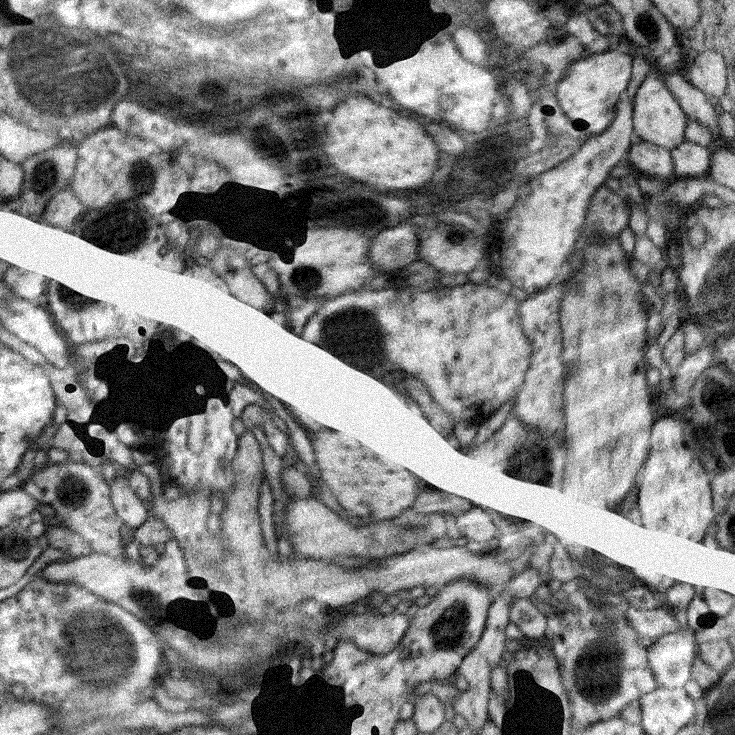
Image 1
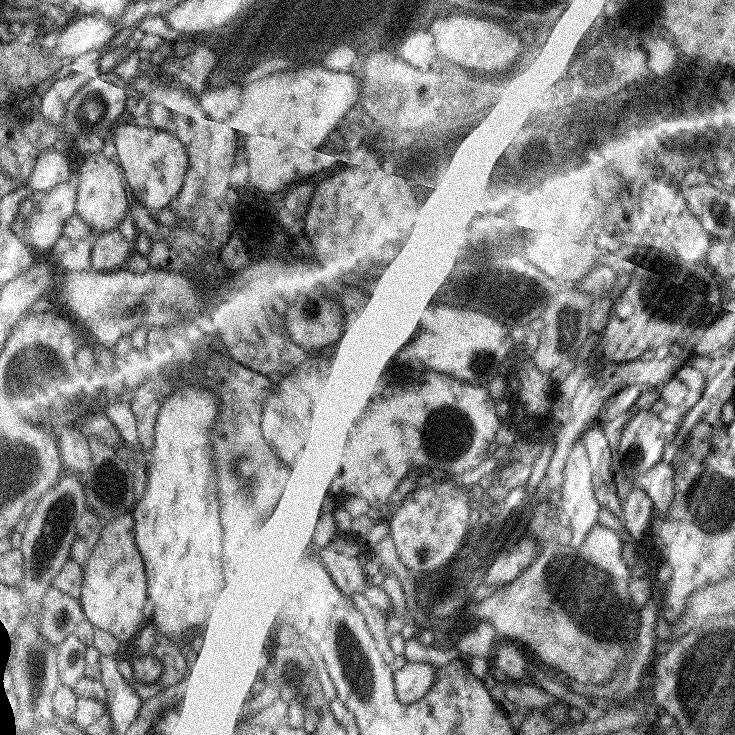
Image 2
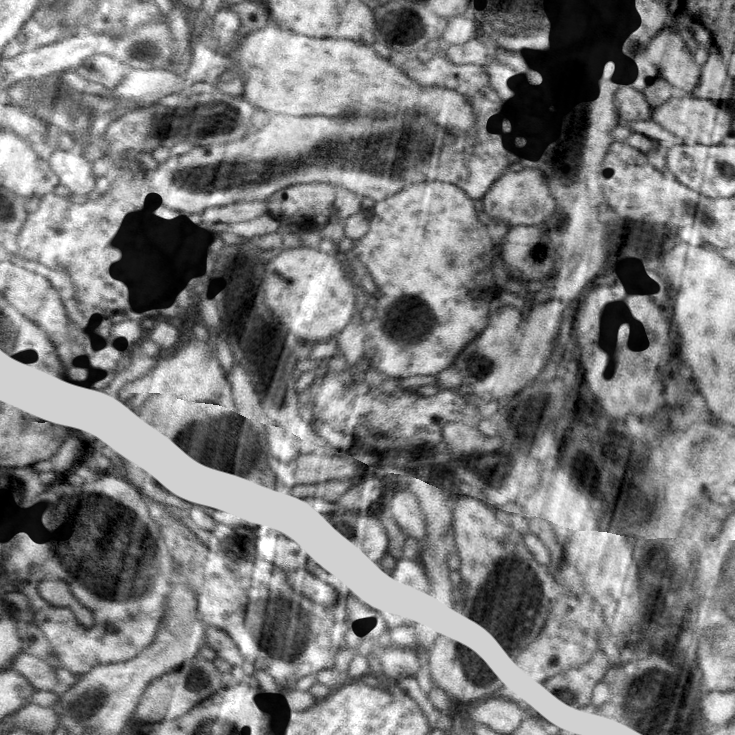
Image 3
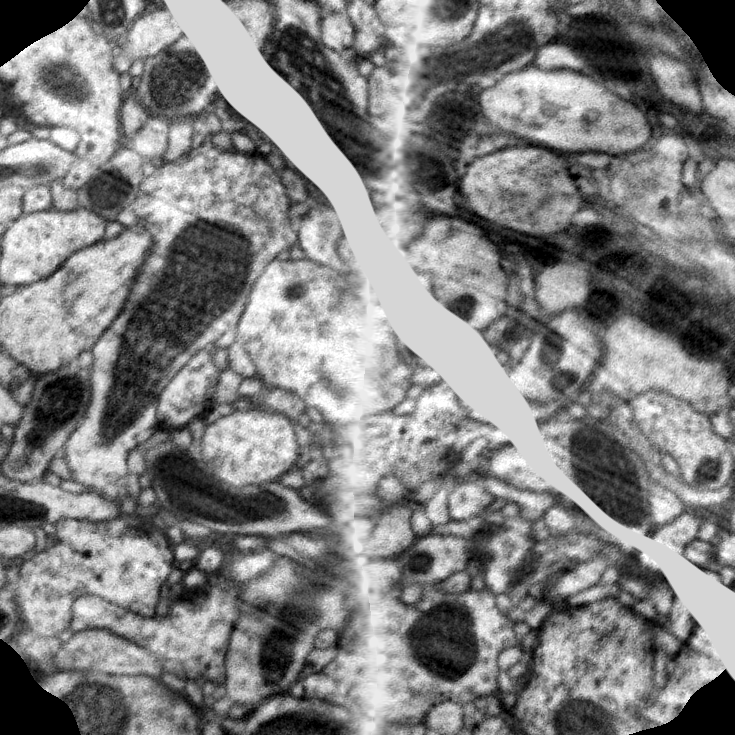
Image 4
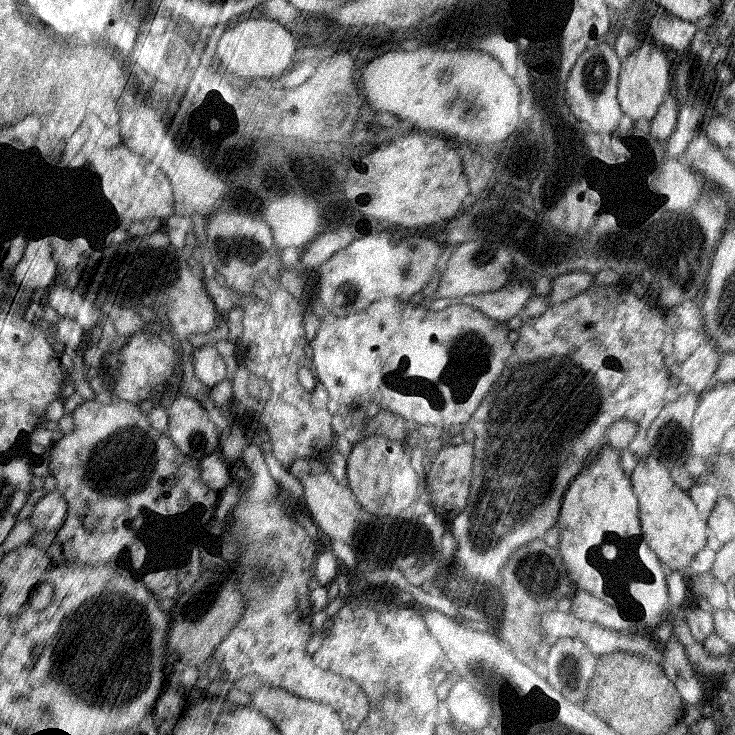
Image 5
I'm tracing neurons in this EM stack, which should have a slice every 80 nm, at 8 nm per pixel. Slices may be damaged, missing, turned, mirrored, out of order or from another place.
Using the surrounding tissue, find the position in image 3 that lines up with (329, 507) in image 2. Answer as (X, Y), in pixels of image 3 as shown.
(362, 201)

